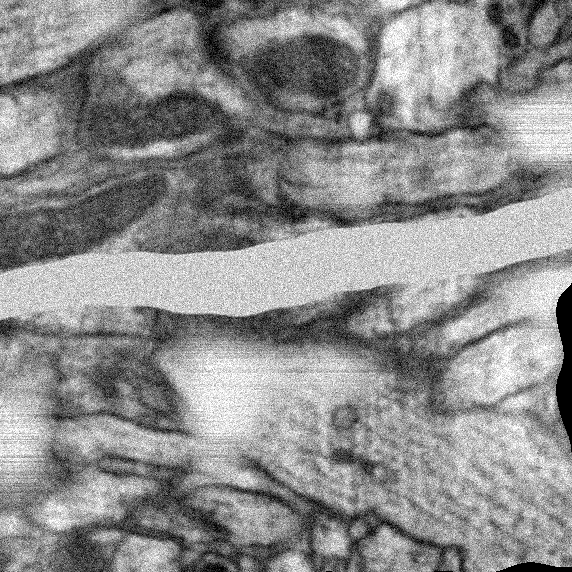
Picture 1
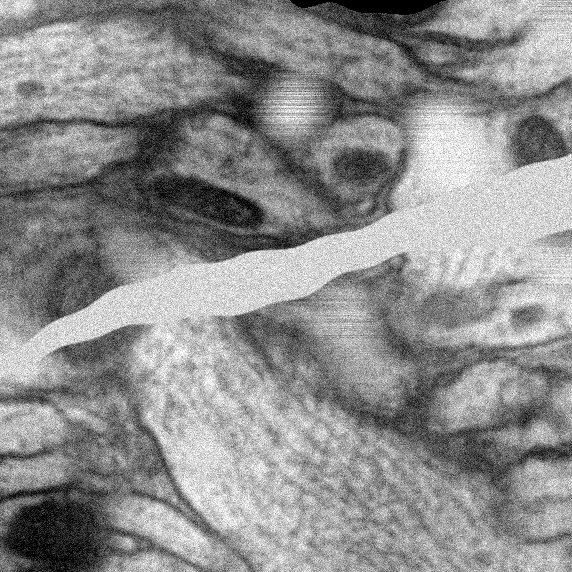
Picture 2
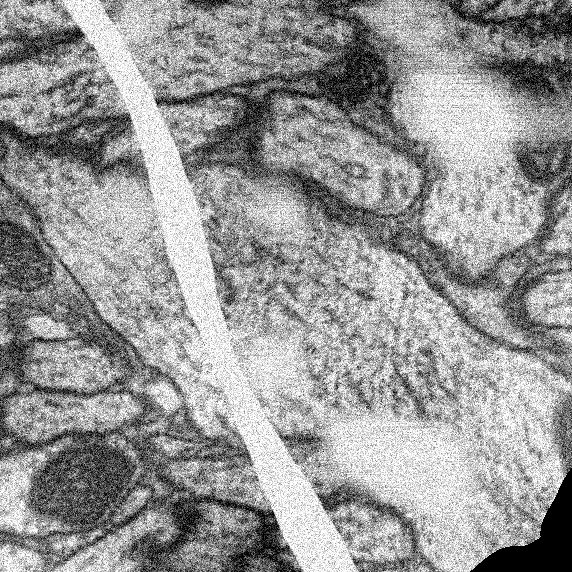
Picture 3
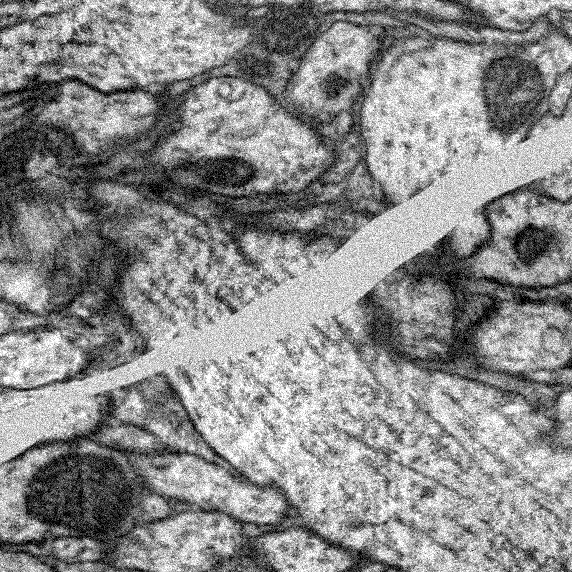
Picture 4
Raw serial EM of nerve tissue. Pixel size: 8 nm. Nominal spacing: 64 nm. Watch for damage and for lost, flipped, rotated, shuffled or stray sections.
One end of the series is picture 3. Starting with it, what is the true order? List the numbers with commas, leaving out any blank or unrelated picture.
3, 4, 2, 1

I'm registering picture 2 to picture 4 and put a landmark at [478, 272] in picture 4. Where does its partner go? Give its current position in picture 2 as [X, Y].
[466, 339]

